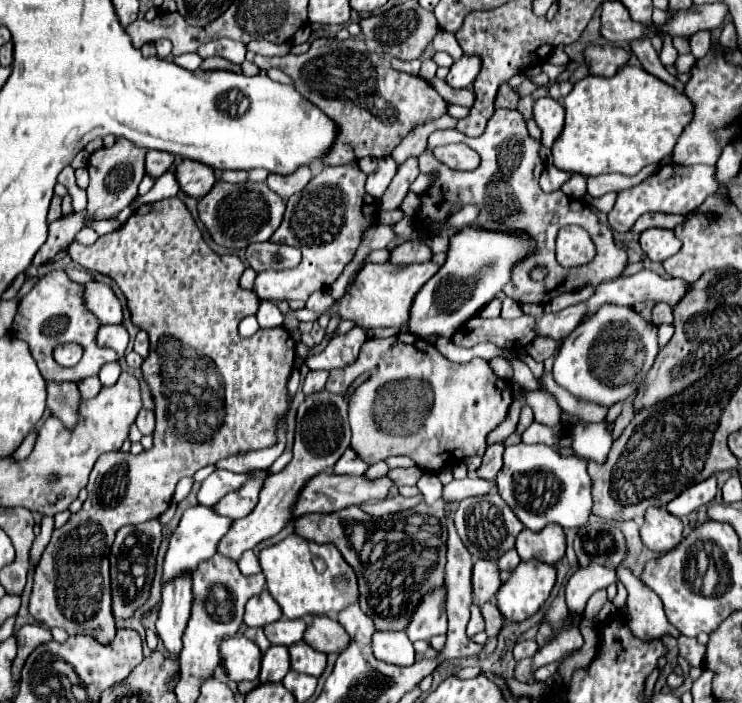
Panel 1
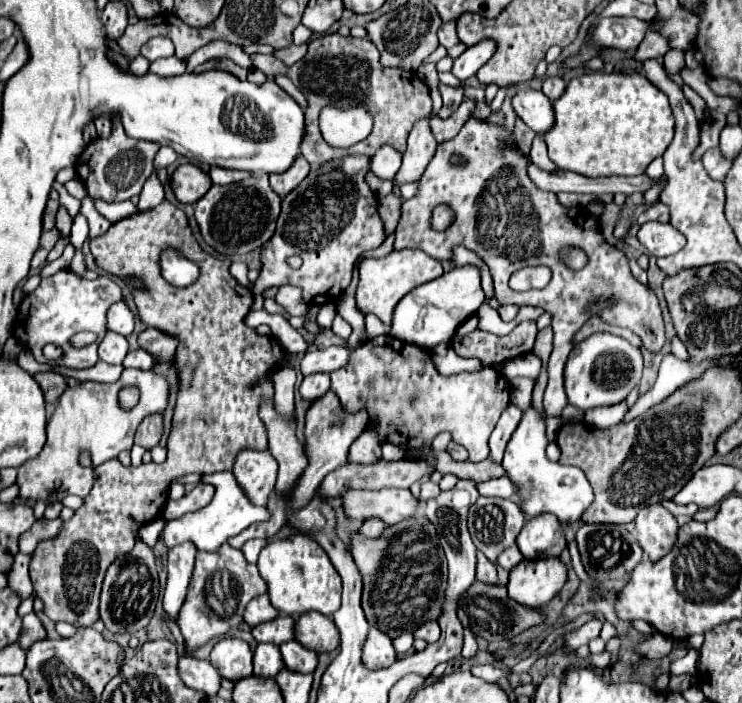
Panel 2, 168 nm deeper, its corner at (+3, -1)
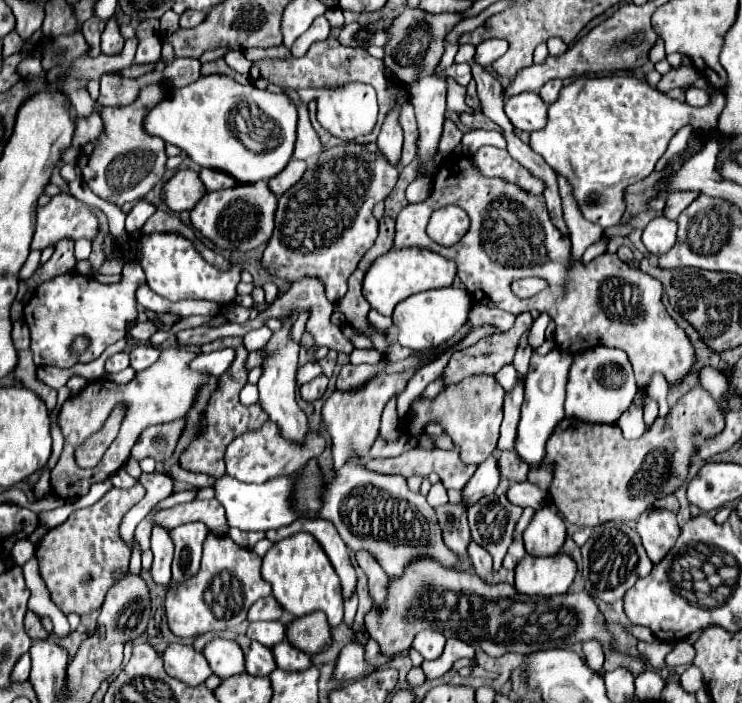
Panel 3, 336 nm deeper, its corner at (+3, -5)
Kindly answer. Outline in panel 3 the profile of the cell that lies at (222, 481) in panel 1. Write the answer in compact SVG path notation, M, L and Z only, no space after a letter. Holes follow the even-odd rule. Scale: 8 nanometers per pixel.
M204 499L204 501L188 501L174 505L170 509L158 511L154 517L154 523L160 523L162 527L178 527L190 521L202 521L208 525L208 529L218 531L224 529L224 507L216 499Z

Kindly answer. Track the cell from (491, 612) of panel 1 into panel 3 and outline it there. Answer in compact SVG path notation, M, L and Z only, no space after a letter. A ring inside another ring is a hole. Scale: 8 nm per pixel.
M426 555L412 559L400 577L390 577L386 589L384 605L372 607L364 617L368 635L378 641L384 655L408 651L414 635L430 627L446 637L456 635L456 639L480 647L492 657L500 657L508 651L528 655L564 643L597 639L602 644L606 672L626 667L636 677L646 670L639 657L627 656L610 647L612 635L605 627L605 618L586 591L554 597L518 595L508 583L486 583L472 573L452 571Z

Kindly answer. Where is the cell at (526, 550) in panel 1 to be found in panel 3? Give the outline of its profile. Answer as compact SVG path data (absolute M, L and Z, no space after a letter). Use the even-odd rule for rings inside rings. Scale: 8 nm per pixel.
M550 505L538 509L524 531L526 553L532 557L556 555L562 551L564 541L566 541L566 529L558 511L552 509Z

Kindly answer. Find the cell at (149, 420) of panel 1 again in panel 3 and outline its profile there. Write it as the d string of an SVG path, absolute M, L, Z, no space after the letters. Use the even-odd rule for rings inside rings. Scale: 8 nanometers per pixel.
M184 419L152 425L152 427L144 429L132 449L132 457L136 461L140 461L144 457L152 457L156 461L166 461L176 447L182 427L184 427Z

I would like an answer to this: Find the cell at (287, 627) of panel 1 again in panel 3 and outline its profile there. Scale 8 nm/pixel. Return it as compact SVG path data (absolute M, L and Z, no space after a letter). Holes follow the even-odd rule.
M270 621L270 623L250 623L248 633L252 641L258 641L266 647L274 647L276 643L282 643L286 639L286 625L280 621Z

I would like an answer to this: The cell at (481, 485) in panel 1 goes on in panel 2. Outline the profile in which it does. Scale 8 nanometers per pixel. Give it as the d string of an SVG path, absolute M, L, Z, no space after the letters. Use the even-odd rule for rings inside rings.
M506 477L478 483L478 491L484 497L502 497L502 499L516 499L518 497L518 487Z

